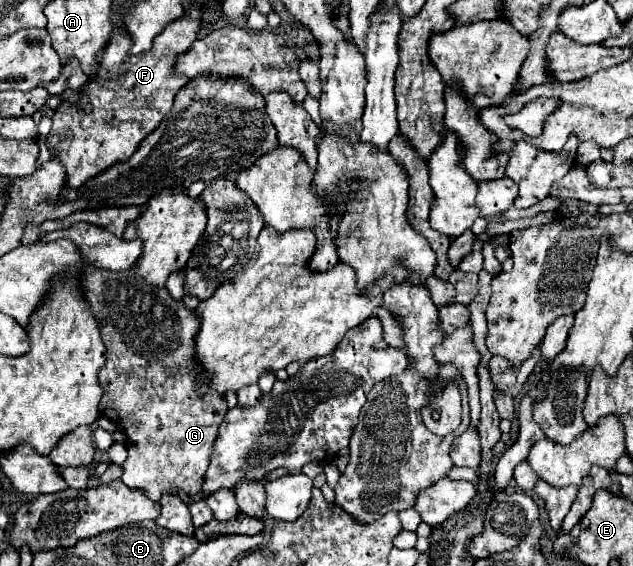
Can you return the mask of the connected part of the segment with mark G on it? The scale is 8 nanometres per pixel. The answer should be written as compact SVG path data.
M87 263L83 269L83 287L91 311L99 319L103 329L103 343L107 347L109 361L99 371L99 383L103 387L103 397L99 413L113 423L117 423L127 435L129 457L123 463L121 481L129 487L143 489L153 501L159 501L163 493L185 491L197 495L203 485L203 477L209 465L211 449L215 447L215 437L219 425L227 413L227 403L215 393L207 397L197 397L195 393L195 351L193 339L199 329L199 317L195 311L183 307L183 301L175 301L165 287L153 287L127 271L105 271Z

